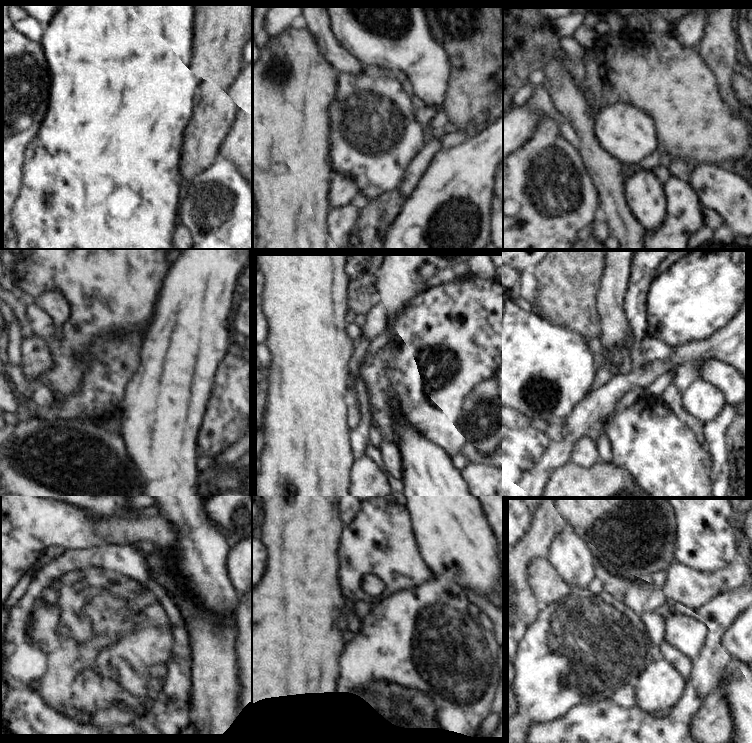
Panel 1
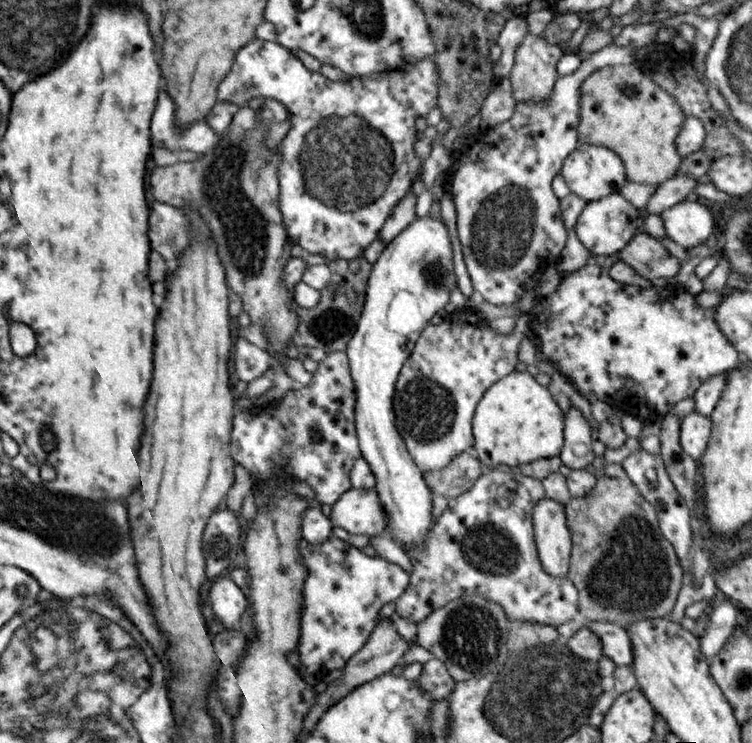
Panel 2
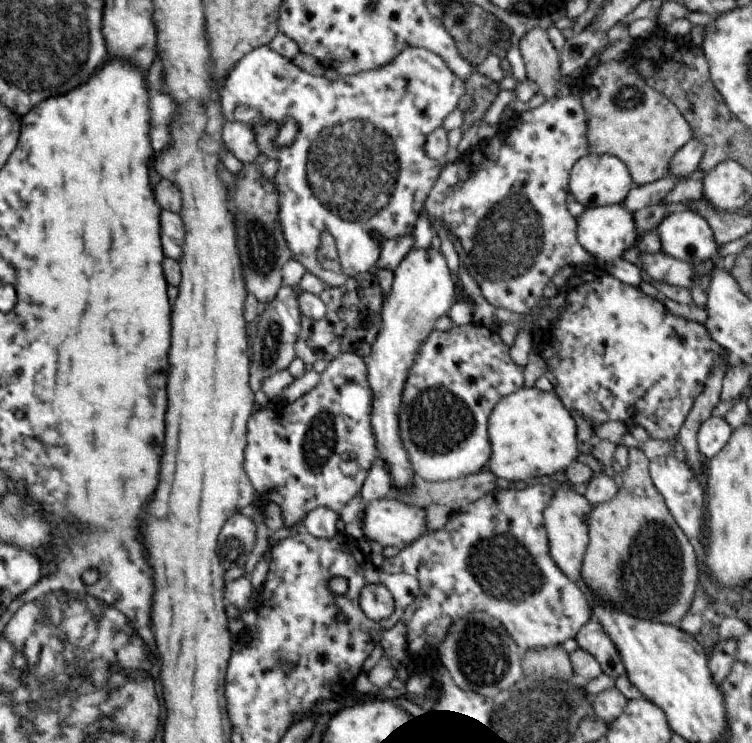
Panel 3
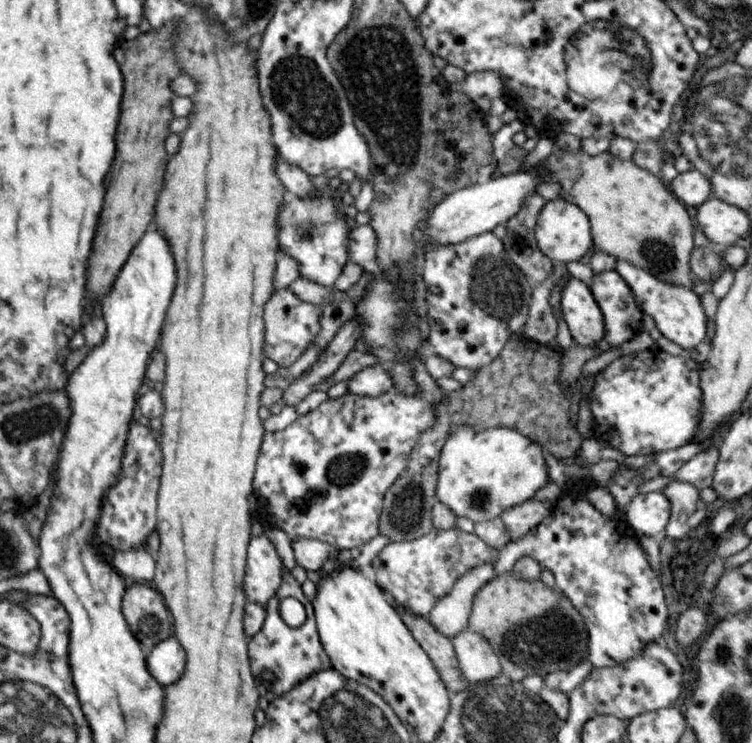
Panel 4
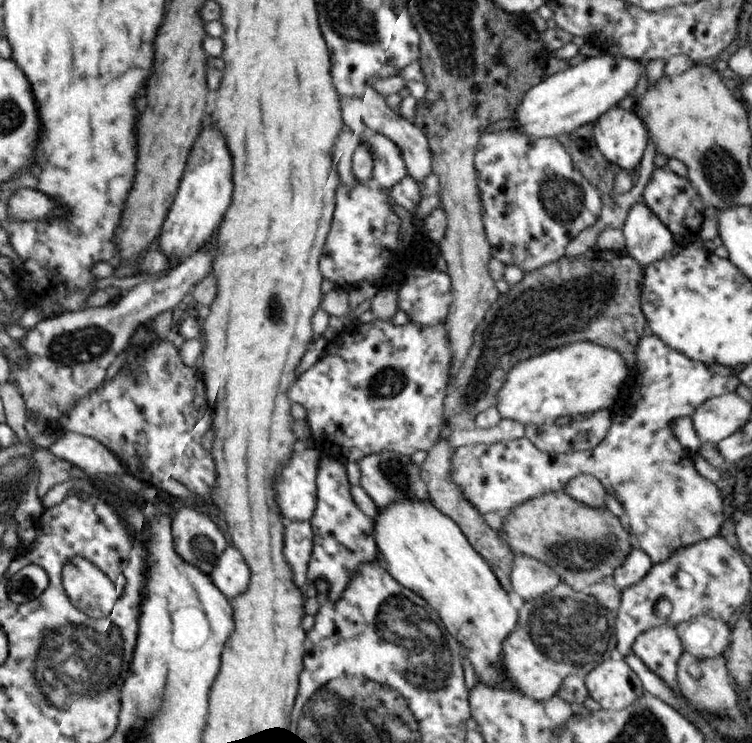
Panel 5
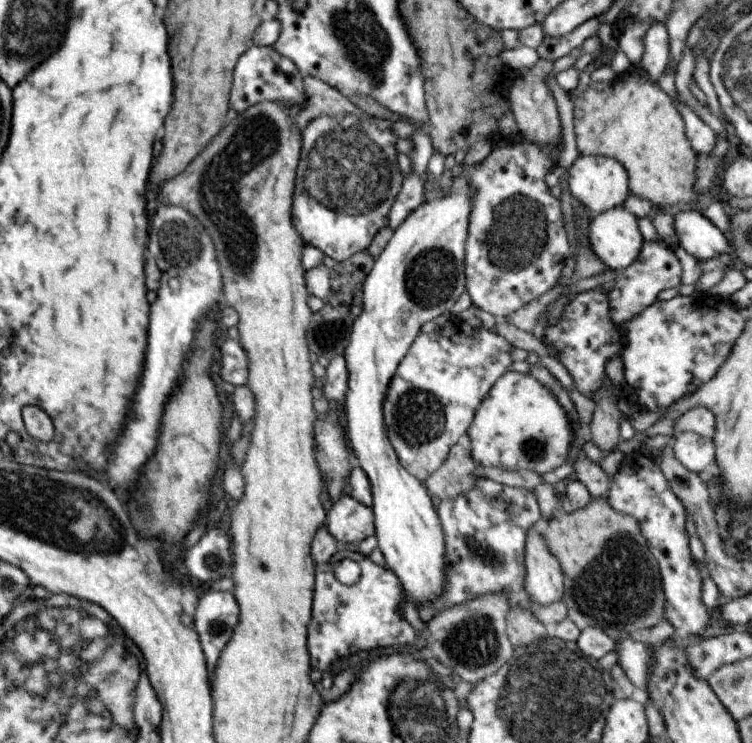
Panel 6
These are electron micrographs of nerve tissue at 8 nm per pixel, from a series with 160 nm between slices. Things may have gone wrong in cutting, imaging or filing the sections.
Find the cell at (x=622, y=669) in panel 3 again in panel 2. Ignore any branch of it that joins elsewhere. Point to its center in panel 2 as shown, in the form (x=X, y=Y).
(x=615, y=643)

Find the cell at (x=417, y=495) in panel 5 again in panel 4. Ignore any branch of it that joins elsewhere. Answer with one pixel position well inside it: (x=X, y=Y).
(x=314, y=556)

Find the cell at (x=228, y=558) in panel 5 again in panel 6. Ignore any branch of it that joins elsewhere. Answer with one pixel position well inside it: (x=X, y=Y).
(x=217, y=615)

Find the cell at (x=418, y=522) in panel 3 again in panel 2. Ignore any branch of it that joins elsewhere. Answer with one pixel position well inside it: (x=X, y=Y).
(x=361, y=513)

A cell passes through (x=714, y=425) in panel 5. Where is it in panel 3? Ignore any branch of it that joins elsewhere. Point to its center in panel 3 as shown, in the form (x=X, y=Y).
(x=715, y=434)

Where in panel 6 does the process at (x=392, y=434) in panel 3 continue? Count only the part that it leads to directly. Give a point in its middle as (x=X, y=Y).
(x=421, y=275)

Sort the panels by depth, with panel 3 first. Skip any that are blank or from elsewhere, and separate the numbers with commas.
3, 2, 6, 1, 4, 5

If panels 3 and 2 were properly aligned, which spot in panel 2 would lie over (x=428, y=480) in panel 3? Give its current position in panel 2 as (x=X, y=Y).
(x=423, y=471)

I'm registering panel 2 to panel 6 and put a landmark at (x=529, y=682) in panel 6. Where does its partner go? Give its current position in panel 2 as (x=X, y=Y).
(x=524, y=673)

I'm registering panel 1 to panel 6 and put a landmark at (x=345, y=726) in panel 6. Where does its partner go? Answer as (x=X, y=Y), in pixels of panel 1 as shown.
(x=381, y=676)

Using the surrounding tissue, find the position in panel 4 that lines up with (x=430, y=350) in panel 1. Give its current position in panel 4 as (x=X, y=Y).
(x=359, y=449)

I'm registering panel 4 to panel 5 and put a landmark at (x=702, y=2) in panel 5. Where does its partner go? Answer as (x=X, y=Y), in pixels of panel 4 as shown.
(x=644, y=95)

